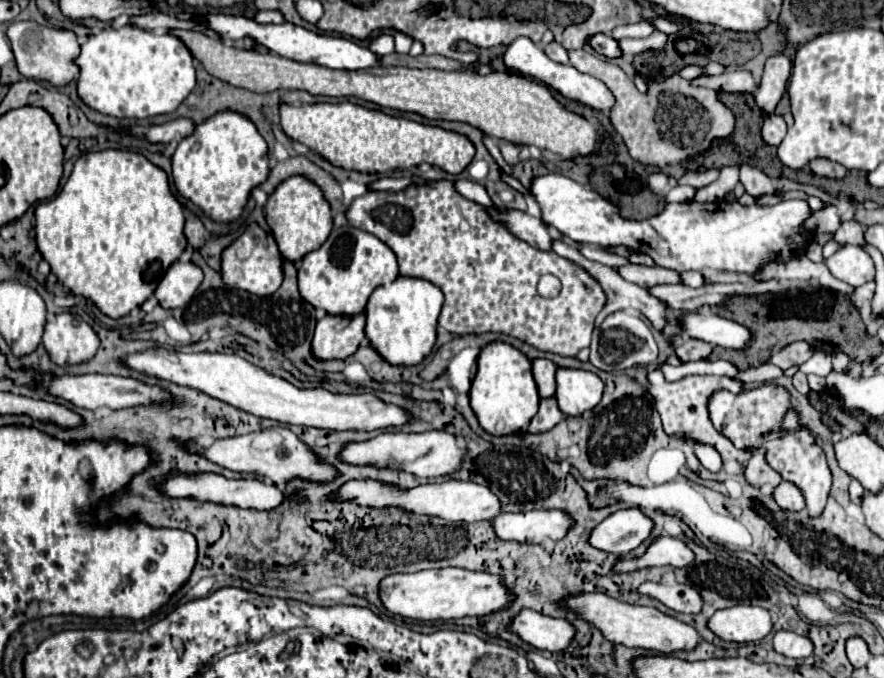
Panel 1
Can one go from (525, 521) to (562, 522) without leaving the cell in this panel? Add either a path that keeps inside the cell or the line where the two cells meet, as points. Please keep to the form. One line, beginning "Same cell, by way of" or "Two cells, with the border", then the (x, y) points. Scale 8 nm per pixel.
Same cell, by way of (544, 522)

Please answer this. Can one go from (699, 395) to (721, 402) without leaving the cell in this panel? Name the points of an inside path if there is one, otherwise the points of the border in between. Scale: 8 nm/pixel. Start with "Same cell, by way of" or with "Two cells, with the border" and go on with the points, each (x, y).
Two cells, with the border (746, 390), (745, 393), (738, 394), (721, 390), (714, 393), (713, 397), (710, 397), (709, 412), (711, 422), (723, 436), (726, 436), (731, 441)

